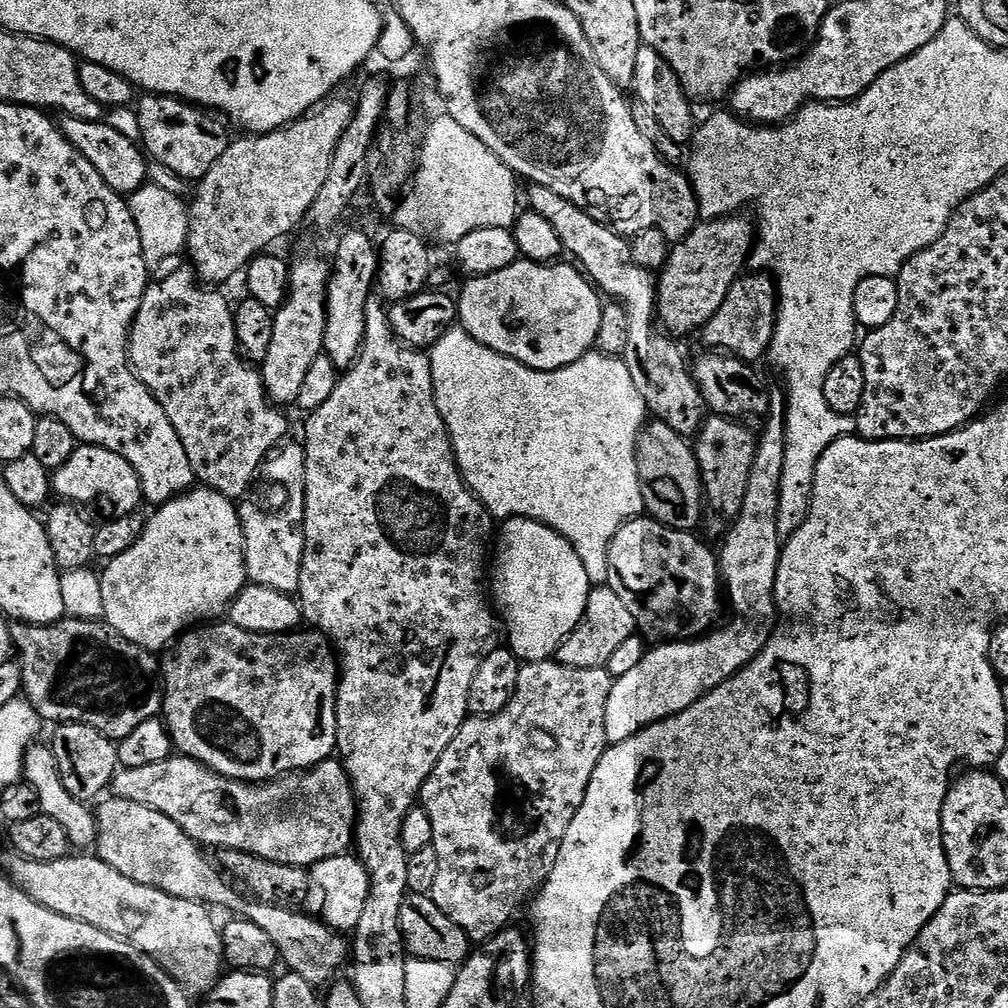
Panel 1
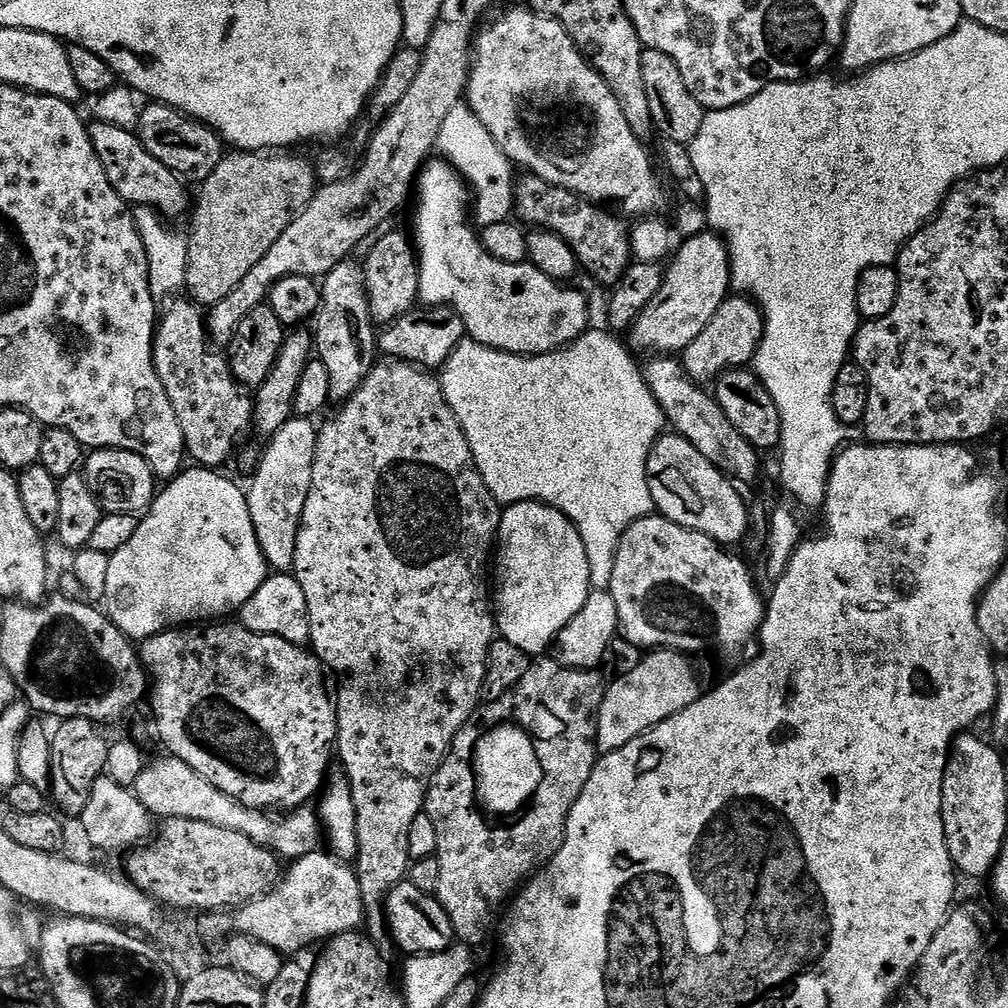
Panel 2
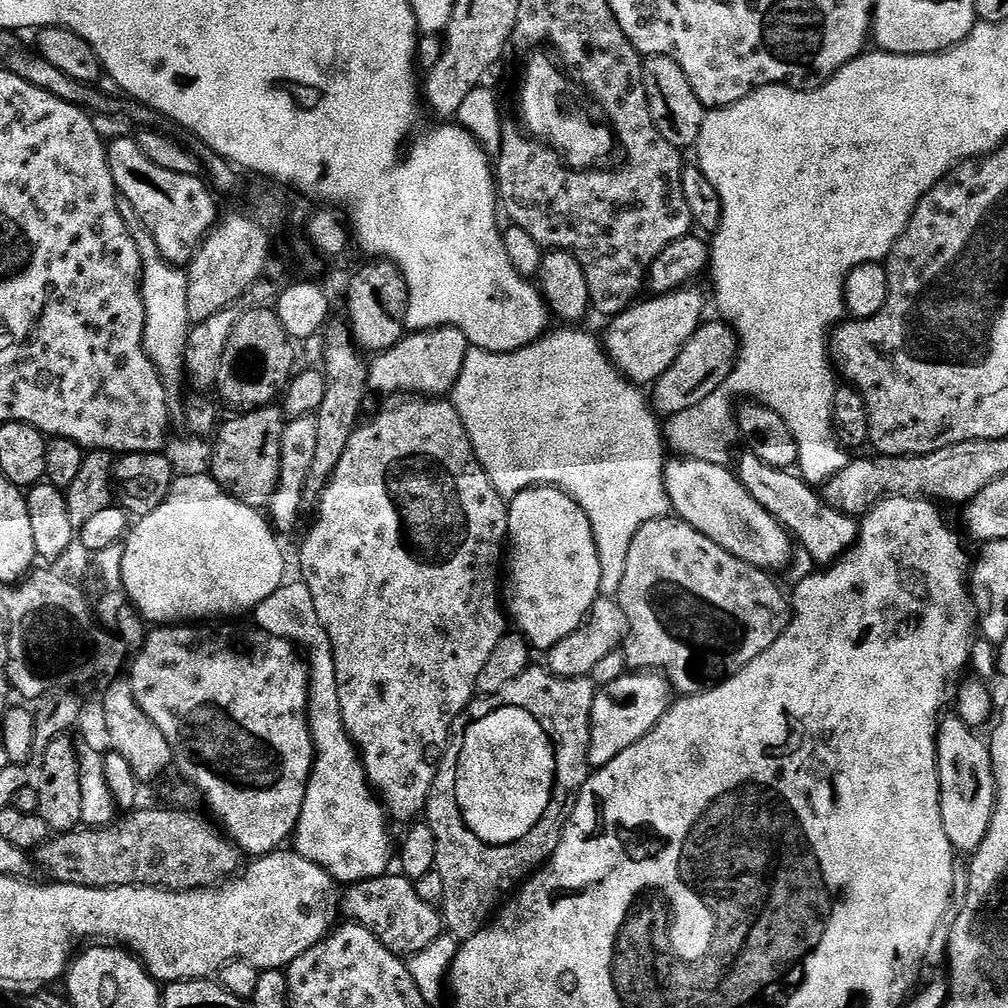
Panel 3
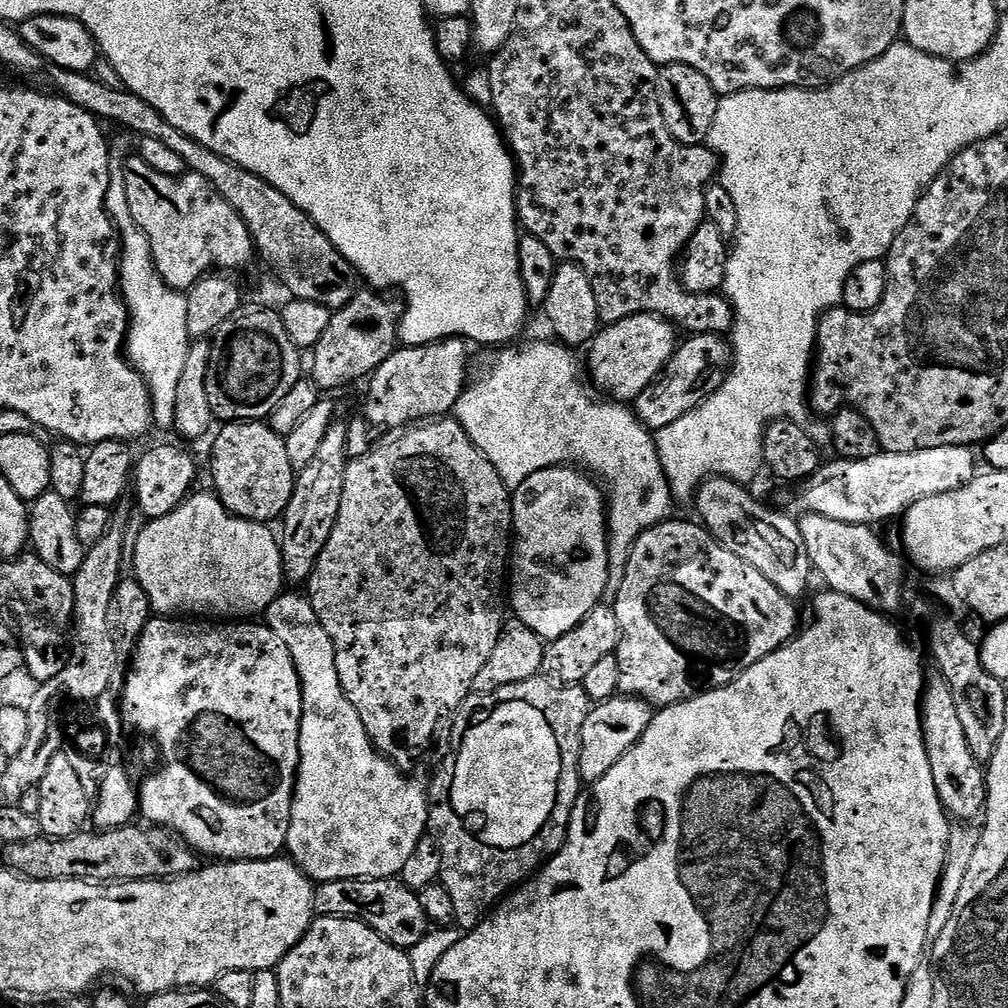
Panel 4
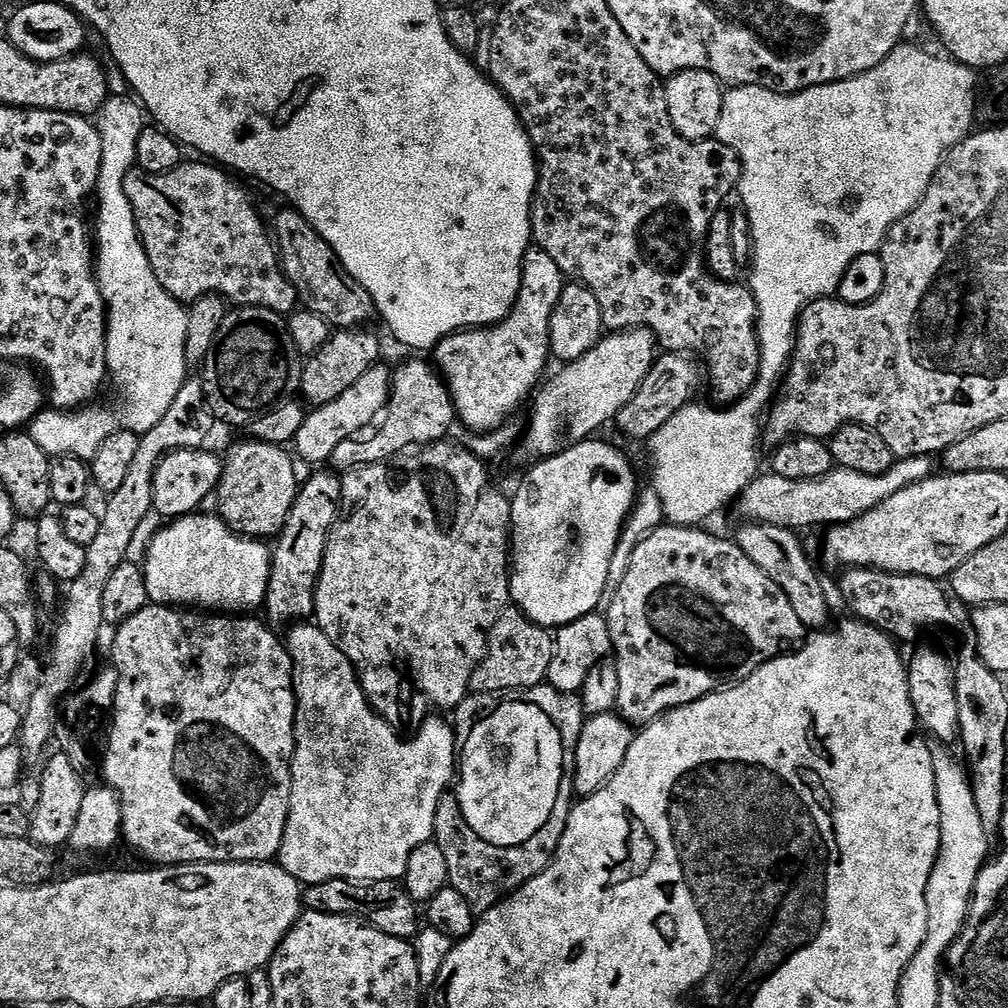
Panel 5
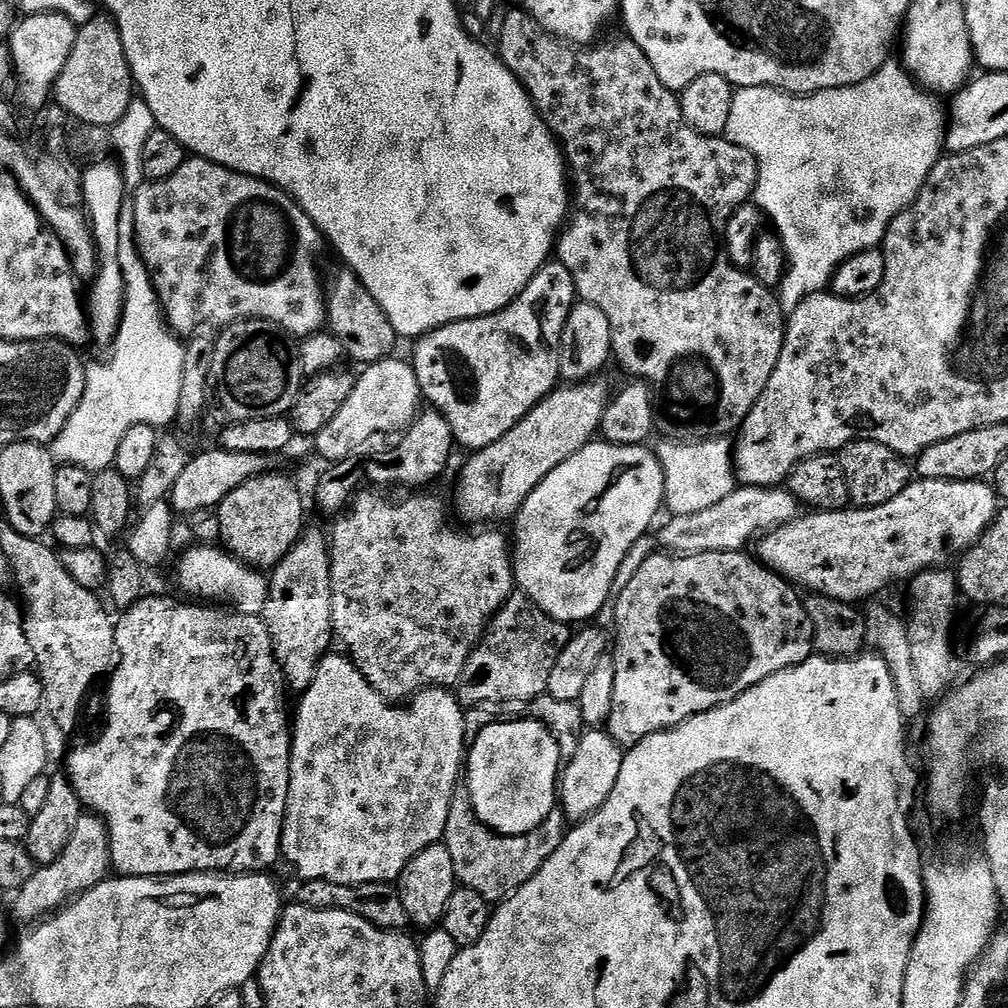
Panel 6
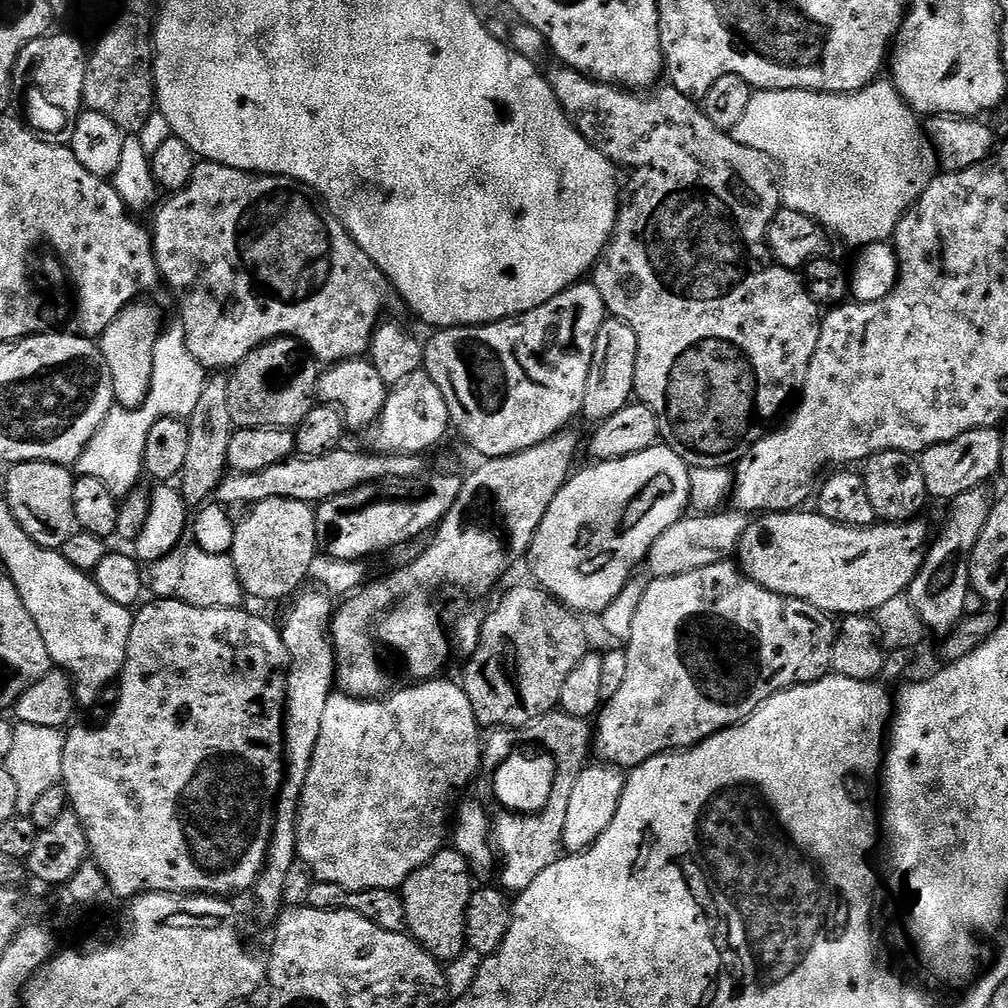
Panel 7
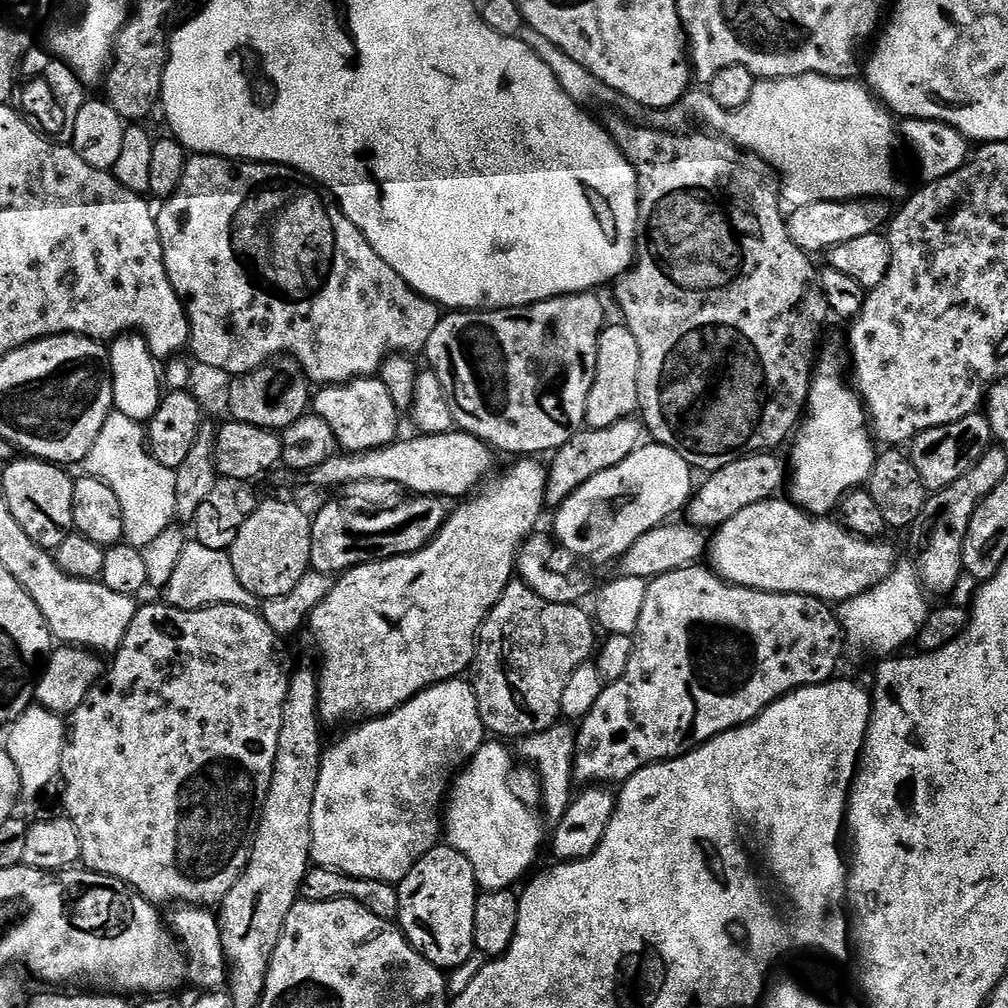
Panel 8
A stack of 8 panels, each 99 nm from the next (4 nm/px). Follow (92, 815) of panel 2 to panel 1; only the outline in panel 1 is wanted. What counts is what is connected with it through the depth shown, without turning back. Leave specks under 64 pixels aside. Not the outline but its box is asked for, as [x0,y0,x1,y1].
[94,799,350,986]

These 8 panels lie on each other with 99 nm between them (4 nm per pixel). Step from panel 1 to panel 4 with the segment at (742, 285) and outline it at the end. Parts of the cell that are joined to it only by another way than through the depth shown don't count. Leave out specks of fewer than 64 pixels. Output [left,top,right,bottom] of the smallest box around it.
[634,332,732,433]

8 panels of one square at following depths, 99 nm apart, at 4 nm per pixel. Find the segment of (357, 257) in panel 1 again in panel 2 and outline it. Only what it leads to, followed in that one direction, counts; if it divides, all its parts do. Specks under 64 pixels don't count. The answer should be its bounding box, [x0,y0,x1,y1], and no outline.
[314,259,378,406]

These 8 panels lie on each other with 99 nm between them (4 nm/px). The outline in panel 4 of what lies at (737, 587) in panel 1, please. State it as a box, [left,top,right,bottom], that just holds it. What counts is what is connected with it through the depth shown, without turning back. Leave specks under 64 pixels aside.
[580,694,654,782]

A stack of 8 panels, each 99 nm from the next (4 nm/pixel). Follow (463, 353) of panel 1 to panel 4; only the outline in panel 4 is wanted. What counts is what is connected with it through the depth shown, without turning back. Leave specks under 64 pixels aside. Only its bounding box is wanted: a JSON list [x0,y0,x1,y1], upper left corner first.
[454,340,674,606]

